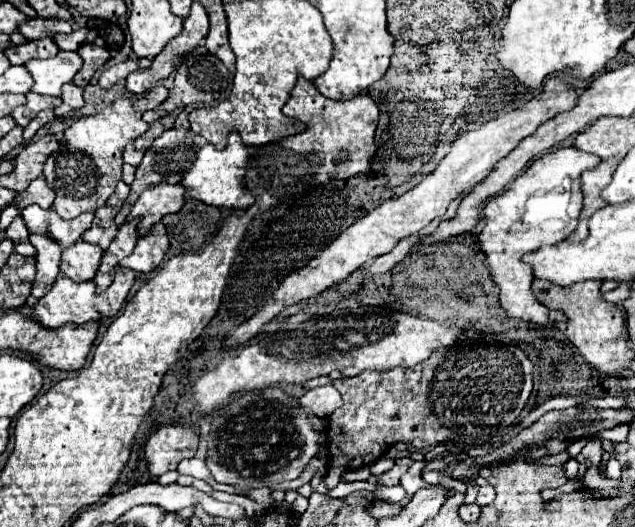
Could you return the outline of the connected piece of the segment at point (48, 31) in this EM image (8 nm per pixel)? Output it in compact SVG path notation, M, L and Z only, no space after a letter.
M29 19L19 25L19 33L23 33L27 39L43 39L43 37L55 37L57 33L69 33L71 21L61 19Z

